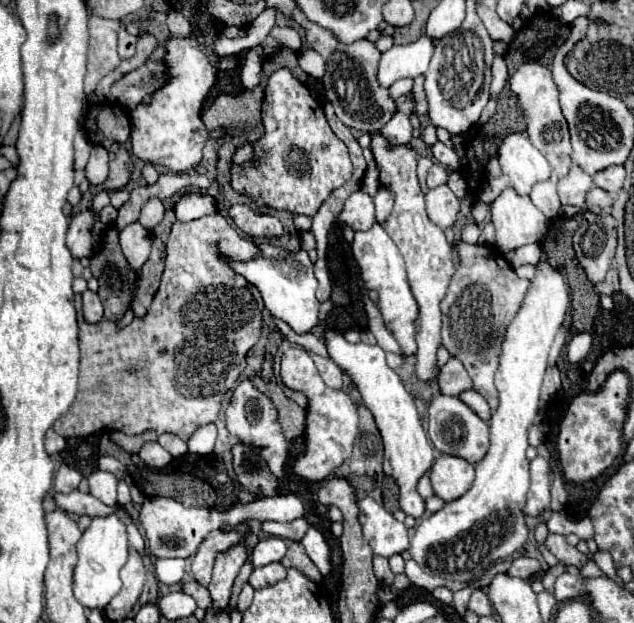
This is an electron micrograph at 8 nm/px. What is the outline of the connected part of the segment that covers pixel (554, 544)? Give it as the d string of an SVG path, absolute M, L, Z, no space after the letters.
M549 533L549 539L547 539L547 549L565 565L575 565L575 567L583 567L587 561L589 561L589 555L587 553L581 553L577 547L571 547L563 535L555 535L555 533Z

